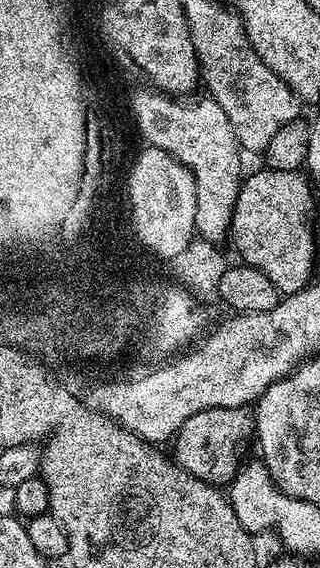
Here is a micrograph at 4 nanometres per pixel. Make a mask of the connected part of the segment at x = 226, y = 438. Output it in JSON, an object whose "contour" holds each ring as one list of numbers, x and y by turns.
{"contour":[[216,407,215,409,200,410,192,414,174,435,173,459,180,467,205,483,213,486,226,486,237,474,238,464,233,464,233,453,237,444,252,436,253,419,246,408]]}

